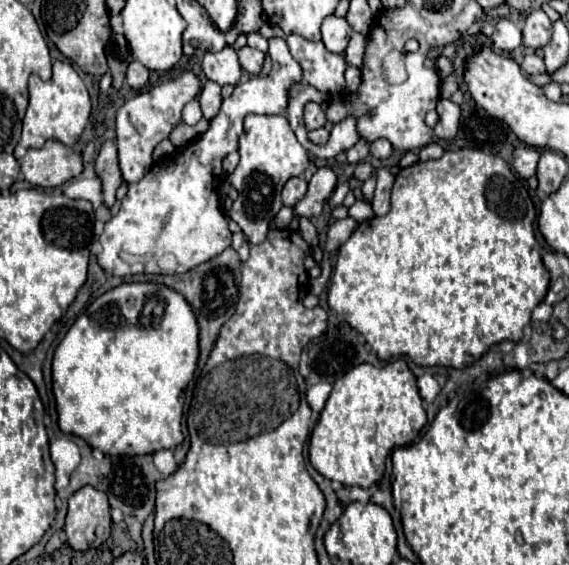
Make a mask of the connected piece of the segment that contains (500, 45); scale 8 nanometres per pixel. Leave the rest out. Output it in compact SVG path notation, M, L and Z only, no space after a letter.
M499 19L491 35L491 45L497 51L513 51L521 47L521 29L511 19Z

